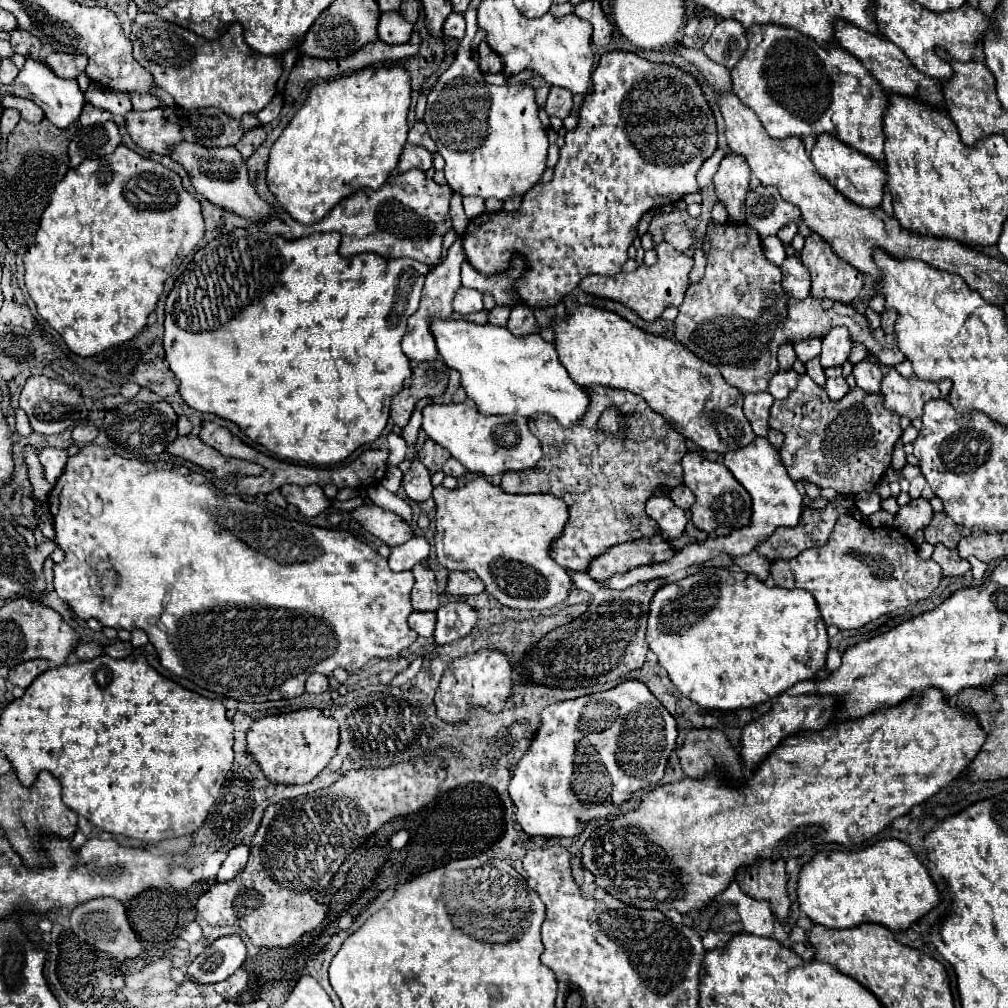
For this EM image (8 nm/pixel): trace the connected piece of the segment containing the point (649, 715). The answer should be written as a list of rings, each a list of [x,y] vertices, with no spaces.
[[[624,680],[616,688],[604,692],[550,704],[542,710],[540,718],[542,726],[528,752],[516,764],[508,784],[508,794],[516,806],[516,818],[526,818],[526,834],[532,838],[578,836],[588,822],[614,814],[634,796],[634,792],[658,786],[678,738],[674,716],[640,680]]]

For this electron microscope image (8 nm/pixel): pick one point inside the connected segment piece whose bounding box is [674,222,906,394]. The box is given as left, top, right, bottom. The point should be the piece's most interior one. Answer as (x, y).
(738, 315)

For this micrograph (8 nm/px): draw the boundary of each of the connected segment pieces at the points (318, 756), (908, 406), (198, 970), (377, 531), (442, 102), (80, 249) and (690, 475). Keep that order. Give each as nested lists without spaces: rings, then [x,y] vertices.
[[[300,708],[294,712],[264,716],[254,720],[248,734],[248,752],[260,764],[266,778],[274,784],[308,784],[316,778],[336,754],[340,730],[332,716],[324,716],[320,708]]]
[[[894,368],[882,380],[882,394],[884,394],[884,408],[898,416],[906,418],[920,418],[922,408],[932,398],[946,398],[952,388],[949,379],[940,382],[922,380],[918,376],[904,378]]]
[[[222,936],[214,940],[188,966],[188,978],[198,984],[216,984],[232,976],[246,960],[246,946],[240,936]]]
[[[364,504],[356,510],[352,510],[350,516],[354,520],[358,520],[364,530],[378,536],[388,546],[402,544],[402,542],[406,542],[414,536],[410,524],[404,518],[400,518],[398,514],[394,514],[390,510],[384,510],[376,504]]]
[[[470,50],[470,52],[460,52],[460,54],[456,54],[456,58],[454,58],[454,62],[450,64],[450,68],[438,76],[438,80],[436,80],[438,86],[434,84],[432,90],[428,92],[428,104],[426,104],[426,112],[424,112],[424,118],[422,118],[422,120],[426,122],[428,132],[430,132],[432,140],[436,142],[438,152],[440,152],[440,154],[444,156],[444,160],[446,160],[444,174],[446,174],[446,180],[448,180],[448,184],[450,184],[450,188],[452,188],[454,192],[460,192],[462,196],[480,196],[480,198],[484,198],[484,200],[488,200],[488,198],[506,200],[506,198],[516,196],[516,194],[526,194],[526,192],[540,180],[540,176],[542,176],[542,172],[544,172],[544,168],[546,168],[548,138],[546,138],[544,126],[542,126],[540,120],[538,120],[538,104],[536,104],[536,100],[534,100],[534,88],[532,88],[532,86],[528,86],[528,84],[514,84],[514,86],[504,84],[504,86],[494,86],[494,84],[490,84],[490,82],[484,80],[484,74],[482,74],[482,80],[476,80],[478,70],[480,70],[480,68],[478,68],[478,62],[476,62],[472,50]]]
[[[120,144],[112,154],[104,156],[104,158],[96,158],[96,160],[92,160],[92,158],[84,160],[78,168],[68,170],[66,176],[60,180],[58,188],[54,188],[54,196],[50,198],[50,204],[48,204],[46,212],[42,214],[34,244],[28,248],[28,252],[24,256],[26,288],[28,288],[30,298],[36,304],[38,314],[64,338],[66,346],[80,356],[94,356],[94,354],[100,354],[112,346],[124,344],[124,342],[132,340],[138,332],[142,332],[142,328],[146,326],[148,314],[156,308],[156,302],[164,290],[164,282],[178,270],[180,262],[198,246],[198,242],[202,238],[204,238],[204,218],[202,218],[200,202],[188,194],[188,190],[182,184],[182,178],[176,172],[172,172],[170,168],[162,166],[160,162],[150,160],[150,158],[142,158],[132,148]]]
[[[686,452],[682,458],[684,468],[684,486],[688,486],[694,496],[696,504],[692,510],[692,522],[698,530],[712,534],[712,536],[724,536],[730,534],[734,528],[742,528],[750,524],[750,496],[744,490],[742,484],[730,474],[730,470],[720,462],[710,462],[702,458],[698,452]]]

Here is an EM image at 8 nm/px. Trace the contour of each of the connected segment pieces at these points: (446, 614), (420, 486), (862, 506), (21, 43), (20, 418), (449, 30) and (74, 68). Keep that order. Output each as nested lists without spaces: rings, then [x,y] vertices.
[[[450,602],[438,608],[434,632],[436,644],[450,644],[468,636],[478,626],[478,610],[466,602]]]
[[[414,456],[412,464],[410,464],[410,470],[404,474],[402,478],[402,486],[406,490],[406,496],[410,500],[416,500],[416,502],[422,502],[422,500],[428,500],[432,496],[432,482],[430,482],[430,472],[428,468],[418,460],[418,456]]]
[[[862,492],[854,498],[854,504],[862,514],[874,514],[876,510],[880,510],[880,502],[882,498],[876,492]]]
[[[14,28],[10,32],[10,44],[16,54],[22,54],[26,58],[38,58],[40,56],[40,40],[36,36],[30,36],[30,32],[22,28]]]
[[[16,408],[16,410],[14,410],[14,416],[16,416],[16,430],[18,430],[22,436],[28,436],[28,434],[32,432],[32,428],[30,428],[30,424],[28,424],[28,420],[26,420],[26,414],[24,414],[20,408]]]
[[[452,12],[446,22],[444,22],[444,38],[452,40],[462,40],[464,38],[464,30],[466,30],[466,24],[464,24],[464,16],[460,12]]]
[[[52,52],[44,58],[44,62],[54,70],[60,78],[76,78],[86,68],[84,54],[68,54],[68,52]]]

